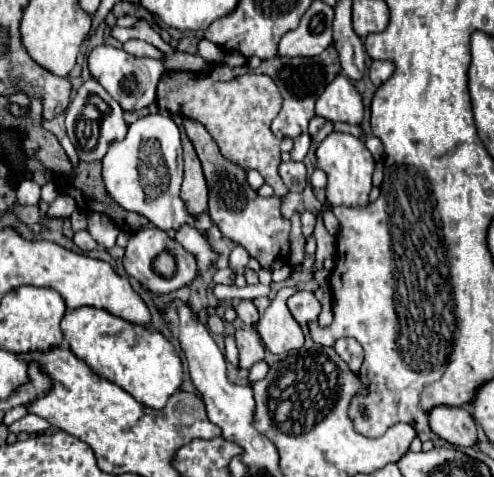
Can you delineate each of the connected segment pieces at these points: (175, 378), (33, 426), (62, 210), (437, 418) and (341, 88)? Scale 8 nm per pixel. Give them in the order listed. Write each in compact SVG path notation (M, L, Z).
M92 306L66 312L60 328L70 350L80 360L84 360L94 374L114 382L148 408L162 410L166 400L182 384L182 362L174 346L156 330L126 322L106 310Z
M26 414L24 418L20 418L18 422L14 422L14 424L10 424L10 426L8 426L8 430L10 430L10 432L14 432L14 434L20 434L20 432L38 434L38 432L48 430L48 428L50 428L50 424L48 424L44 418L36 416L36 414Z
M60 194L52 204L48 214L50 216L58 216L58 218L68 218L72 212L76 210L76 200L68 194Z
M438 406L428 414L428 420L432 432L436 432L442 440L456 448L472 448L478 444L476 420L472 418L468 406L462 408Z
M336 76L316 100L316 116L330 122L348 122L358 126L362 122L362 98L350 78Z

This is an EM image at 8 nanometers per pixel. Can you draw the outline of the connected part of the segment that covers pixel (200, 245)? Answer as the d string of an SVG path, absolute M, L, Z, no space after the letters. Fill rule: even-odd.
M190 224L180 226L178 232L176 232L176 240L178 240L188 252L192 252L192 254L196 256L196 260L198 260L198 270L200 270L200 272L204 272L206 268L210 268L210 264L216 260L216 254L214 254L214 250L212 250L210 242L208 242L206 236L204 236L200 230L196 230L194 226L190 226Z

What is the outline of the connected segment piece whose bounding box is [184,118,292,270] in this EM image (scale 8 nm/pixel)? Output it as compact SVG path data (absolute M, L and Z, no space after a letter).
M186 118L184 128L204 168L204 176L210 190L208 200L210 218L214 220L214 224L222 230L226 238L242 244L248 250L248 254L260 262L262 268L268 270L282 268L290 258L290 226L292 226L290 220L280 214L282 198L280 196L264 198L256 190L252 190L250 184L246 182L246 172L240 166L228 162L220 154L218 144L212 140L208 130L200 122Z

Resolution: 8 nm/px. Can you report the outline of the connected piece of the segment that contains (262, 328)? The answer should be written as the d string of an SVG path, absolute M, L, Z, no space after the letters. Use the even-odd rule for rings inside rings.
M282 288L272 304L266 308L264 316L258 320L256 330L264 342L264 346L272 354L290 352L304 346L304 332L300 324L290 314L286 300L296 292L298 288Z

